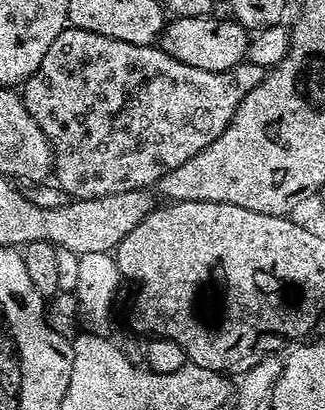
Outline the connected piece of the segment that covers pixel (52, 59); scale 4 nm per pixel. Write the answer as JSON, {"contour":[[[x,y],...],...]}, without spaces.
{"contour":[[[68,27],[61,31],[61,35],[57,35],[57,39],[53,39],[53,47],[49,47],[49,51],[45,51],[45,59],[41,59],[41,67],[37,67],[30,79],[23,82],[21,96],[29,115],[33,115],[34,122],[37,127],[41,127],[45,139],[51,145],[53,177],[59,188],[71,199],[97,199],[101,195],[117,195],[121,191],[154,186],[166,173],[173,171],[173,167],[181,167],[181,163],[193,159],[193,155],[209,147],[209,143],[213,143],[213,139],[217,139],[217,135],[225,131],[241,99],[245,99],[245,95],[249,95],[249,91],[253,91],[257,83],[261,83],[264,72],[263,67],[250,63],[237,65],[229,71],[201,71],[201,67],[189,67],[189,63],[173,59],[155,45],[134,45],[118,41],[109,35],[97,35],[93,31]]]}

